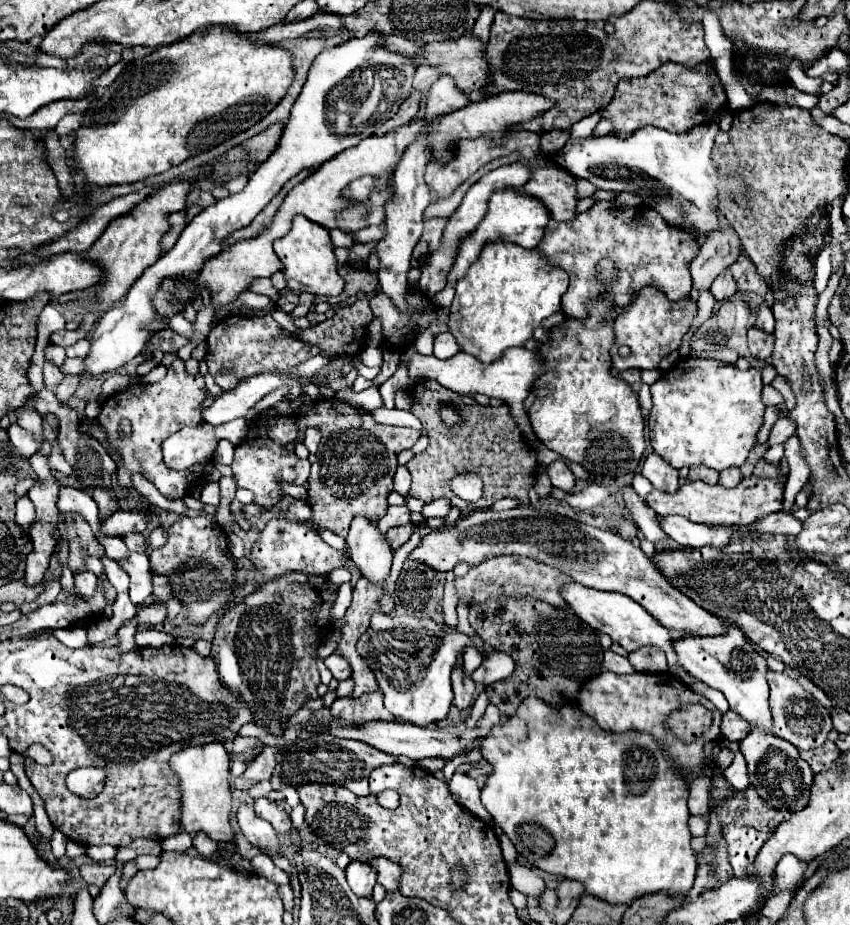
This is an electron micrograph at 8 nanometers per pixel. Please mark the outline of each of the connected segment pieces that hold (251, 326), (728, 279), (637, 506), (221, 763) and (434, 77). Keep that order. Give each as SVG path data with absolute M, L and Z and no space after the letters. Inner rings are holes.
M271 314L265 316L229 316L213 326L207 336L207 366L209 374L217 376L223 370L231 370L237 378L255 376L269 370L285 370L293 368L299 362L305 362L311 356L317 356L321 350L317 346L309 346L299 338L293 338L285 332Z
M725 270L719 278L715 278L715 282L711 286L711 292L713 292L713 296L717 300L727 300L737 292L737 284L735 284L735 280L733 280L729 270Z
M625 488L625 490L623 490L623 500L625 500L627 508L631 510L633 520L637 522L639 530L645 534L645 538L647 538L649 542L655 544L655 542L667 538L667 534L659 528L657 514L653 512L651 506L647 506L645 498L641 498L633 488Z
M211 742L205 746L189 746L171 756L171 766L177 770L181 782L181 828L195 836L197 832L207 832L213 840L235 842L235 832L229 824L231 812L231 782L229 766L231 756L221 742Z
M421 64L417 68L415 80L413 80L413 88L421 88L421 92L429 92L429 88L439 80L441 72L429 64Z

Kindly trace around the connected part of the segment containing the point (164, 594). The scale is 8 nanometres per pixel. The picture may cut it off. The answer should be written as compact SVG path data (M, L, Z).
M153 576L153 594L159 598L159 600L163 600L163 602L167 602L167 600L171 600L173 598L173 588L171 588L171 580L167 578L167 576Z

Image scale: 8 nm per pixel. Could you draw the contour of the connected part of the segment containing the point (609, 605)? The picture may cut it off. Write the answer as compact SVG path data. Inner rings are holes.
M569 582L561 588L561 598L565 600L565 604L581 618L585 620L591 628L595 628L597 632L603 632L603 634L609 634L613 642L617 642L619 646L623 646L627 652L635 652L643 646L657 646L657 648L663 648L667 658L668 668L672 674L679 677L679 679L688 685L694 692L710 700L715 707L722 713L726 713L729 710L729 704L725 696L718 690L709 688L706 684L703 684L700 680L691 676L685 672L681 666L677 664L676 654L669 644L671 640L671 630L663 628L643 606L639 606L635 600L631 600L629 596L621 596L617 592L599 592L599 590L593 590L593 588L587 588L583 584L575 584L575 582Z

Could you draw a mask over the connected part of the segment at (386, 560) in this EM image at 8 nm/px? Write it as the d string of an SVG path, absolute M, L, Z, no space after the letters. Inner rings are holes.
M357 514L351 522L349 536L345 538L351 560L359 572L383 590L383 580L389 576L393 548L389 546L383 532L379 532L377 522L371 522L363 514Z

